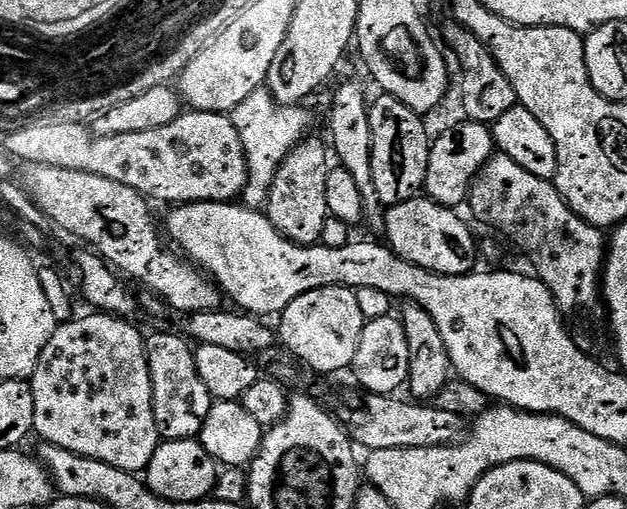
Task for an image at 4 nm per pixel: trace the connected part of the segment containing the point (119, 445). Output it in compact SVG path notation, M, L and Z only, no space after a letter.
M90 313L71 323L59 322L28 382L36 401L33 434L44 443L68 449L80 457L104 461L116 469L145 472L160 442L152 413L152 377L146 356L146 339L125 318Z

